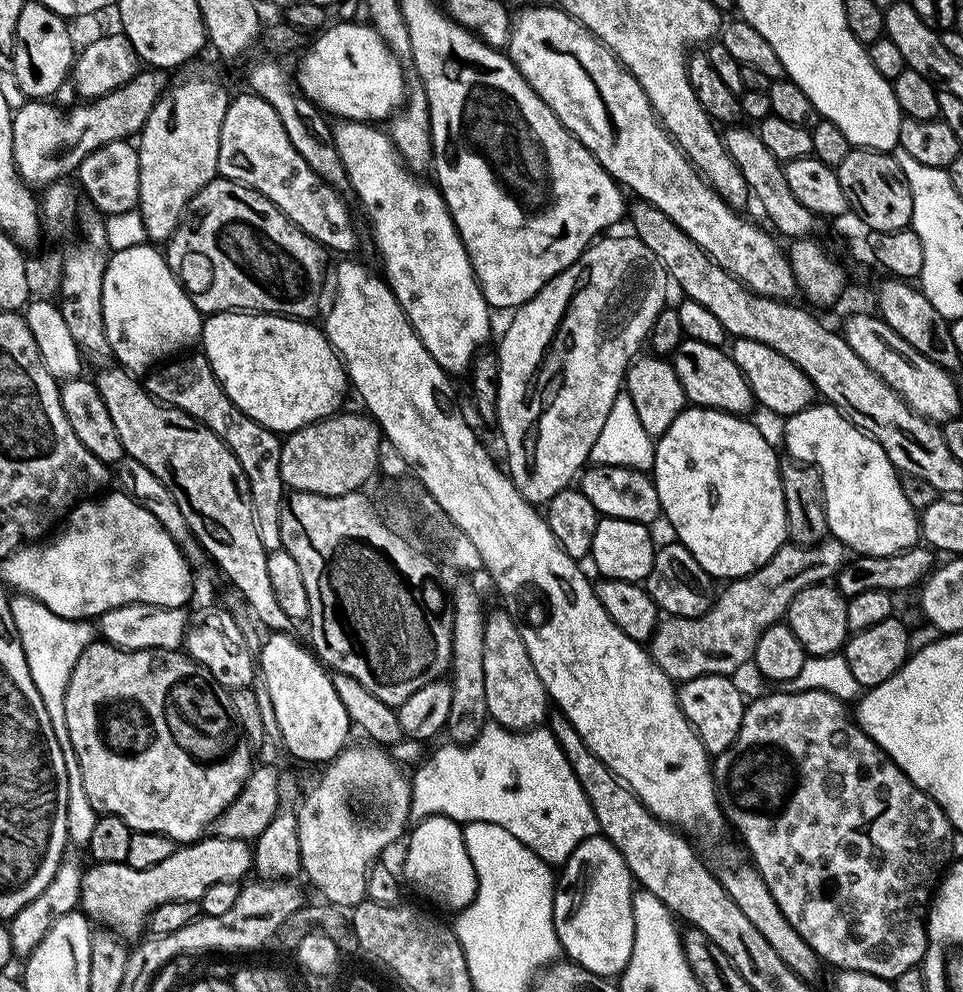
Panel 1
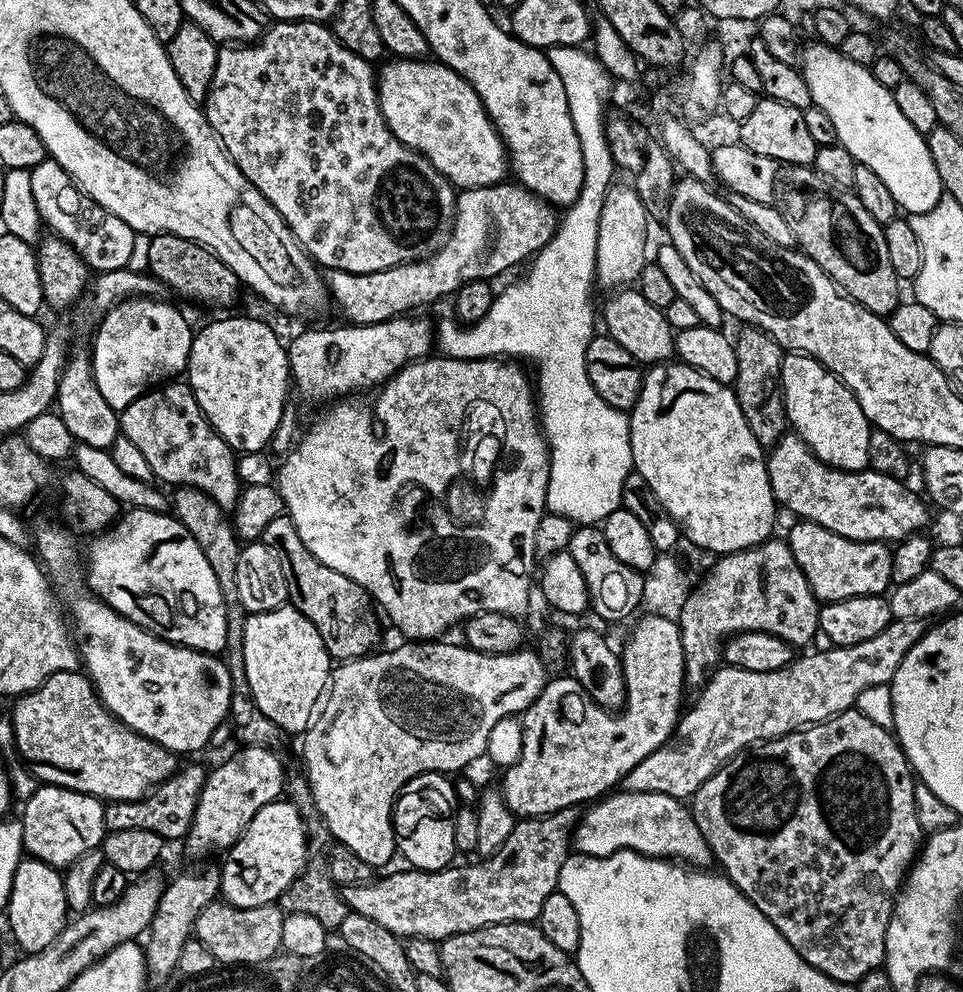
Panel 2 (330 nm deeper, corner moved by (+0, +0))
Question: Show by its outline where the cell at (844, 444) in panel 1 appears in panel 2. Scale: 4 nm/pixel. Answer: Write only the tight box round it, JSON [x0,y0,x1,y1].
[780,352,872,472]

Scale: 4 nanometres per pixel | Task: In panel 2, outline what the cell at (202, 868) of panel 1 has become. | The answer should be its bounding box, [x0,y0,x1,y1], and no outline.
[219,798,308,908]

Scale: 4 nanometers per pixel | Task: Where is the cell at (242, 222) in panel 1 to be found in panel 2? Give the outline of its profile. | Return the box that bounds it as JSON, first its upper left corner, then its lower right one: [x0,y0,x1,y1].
[147,232,242,308]

